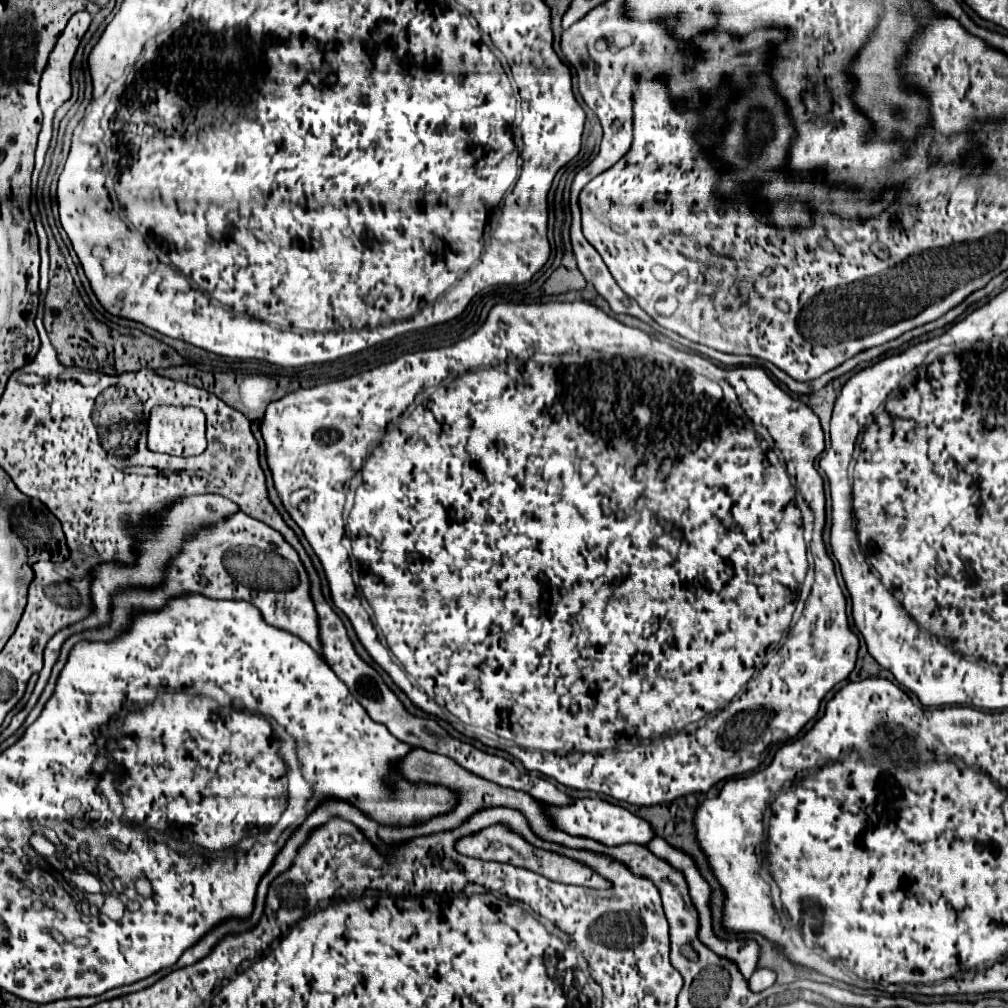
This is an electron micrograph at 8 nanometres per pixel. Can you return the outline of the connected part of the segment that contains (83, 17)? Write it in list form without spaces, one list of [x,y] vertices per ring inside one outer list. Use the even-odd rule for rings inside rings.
[[[82,11],[82,13],[76,13],[72,15],[72,19],[68,21],[66,29],[62,31],[56,47],[52,49],[50,53],[50,59],[48,59],[48,65],[42,73],[42,81],[40,81],[40,109],[42,109],[42,115],[44,115],[44,121],[42,121],[42,131],[40,131],[40,137],[38,137],[38,147],[36,147],[36,167],[34,167],[34,175],[32,175],[32,193],[36,195],[36,183],[38,183],[38,173],[42,169],[42,163],[44,163],[44,155],[48,151],[48,145],[50,145],[50,137],[52,137],[52,119],[54,119],[54,113],[60,105],[64,105],[70,95],[72,95],[72,85],[70,85],[70,63],[74,59],[74,53],[84,37],[84,33],[88,31],[90,27],[90,13]]]

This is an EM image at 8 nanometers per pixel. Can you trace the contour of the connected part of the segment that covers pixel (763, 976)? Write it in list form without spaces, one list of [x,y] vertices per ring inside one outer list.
[[[758,969],[758,971],[754,971],[752,977],[748,979],[748,987],[750,987],[750,991],[760,993],[760,991],[768,989],[770,985],[774,985],[774,981],[776,981],[774,971],[770,971],[770,969]]]

